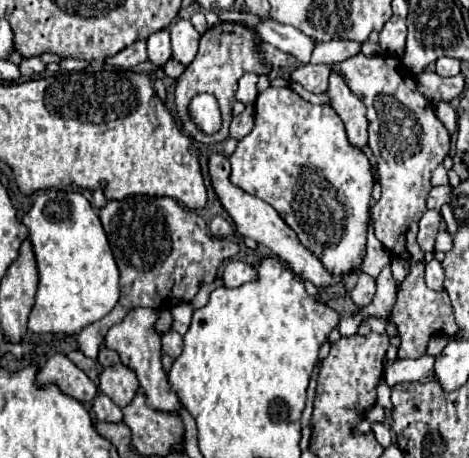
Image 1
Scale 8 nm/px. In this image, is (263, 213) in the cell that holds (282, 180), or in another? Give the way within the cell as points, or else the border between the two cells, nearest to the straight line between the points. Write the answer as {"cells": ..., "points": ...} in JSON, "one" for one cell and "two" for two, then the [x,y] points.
{"cells":"two","points":[[228,157],[231,167],[231,184],[273,206],[277,214],[283,219],[283,222],[297,234],[299,242],[319,258],[323,266]]}

